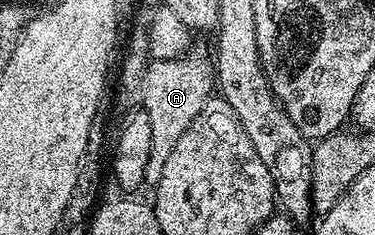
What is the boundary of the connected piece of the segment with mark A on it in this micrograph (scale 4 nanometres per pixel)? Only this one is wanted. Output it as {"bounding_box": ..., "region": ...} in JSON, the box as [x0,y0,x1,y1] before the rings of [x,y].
{"bounding_box":[141,50,215,185],"region":[[[194,50],[185,56],[177,56],[175,60],[151,59],[144,74],[141,102],[148,114],[148,122],[152,122],[152,146],[145,178],[147,185],[157,184],[160,170],[164,170],[164,162],[168,162],[168,154],[172,154],[176,142],[180,142],[180,134],[192,126],[200,110],[204,110],[212,98],[215,88],[214,65],[209,55],[201,56]]]}

